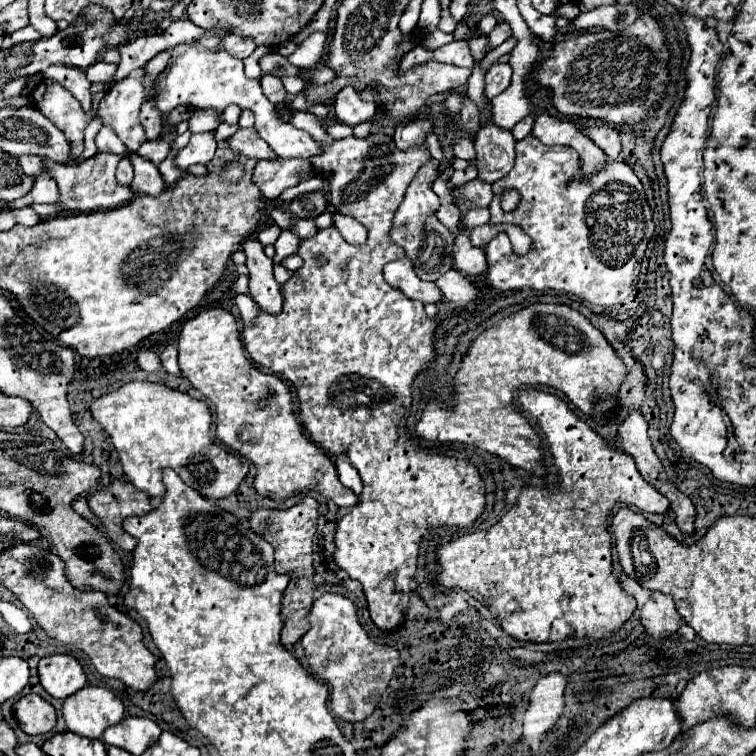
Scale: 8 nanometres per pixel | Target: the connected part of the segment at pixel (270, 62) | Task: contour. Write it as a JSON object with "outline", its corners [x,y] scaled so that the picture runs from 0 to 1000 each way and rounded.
{"outline":[[[360,69],[344,77],[344,90],[349,98],[360,98],[365,103],[378,103],[378,101],[394,101],[397,90],[386,87],[376,74]]]}

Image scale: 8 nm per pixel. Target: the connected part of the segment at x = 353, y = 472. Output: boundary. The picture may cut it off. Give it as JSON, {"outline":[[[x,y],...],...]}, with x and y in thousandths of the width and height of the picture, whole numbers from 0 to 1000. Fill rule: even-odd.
{"outline":[[[452,601],[452,603],[444,603],[444,619],[447,619],[447,630],[450,630],[450,638],[468,648],[471,656],[476,656],[479,651],[479,638],[476,638],[476,630],[474,630],[474,622],[460,611],[460,606]]]}

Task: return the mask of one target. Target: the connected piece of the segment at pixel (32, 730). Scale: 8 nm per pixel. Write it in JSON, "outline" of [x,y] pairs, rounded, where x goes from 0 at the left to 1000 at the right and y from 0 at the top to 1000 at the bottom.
{"outline":[[[29,921],[19,931],[19,944],[34,971],[61,971],[74,960],[71,934],[53,921]]]}

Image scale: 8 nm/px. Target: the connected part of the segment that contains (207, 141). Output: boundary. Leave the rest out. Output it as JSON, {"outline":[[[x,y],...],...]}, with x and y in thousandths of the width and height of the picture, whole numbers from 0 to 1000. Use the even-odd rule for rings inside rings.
{"outline":[[[267,175],[267,177],[254,177],[249,193],[243,193],[233,206],[230,217],[246,228],[254,217],[275,217],[283,209],[286,201],[286,185],[283,175]]]}

